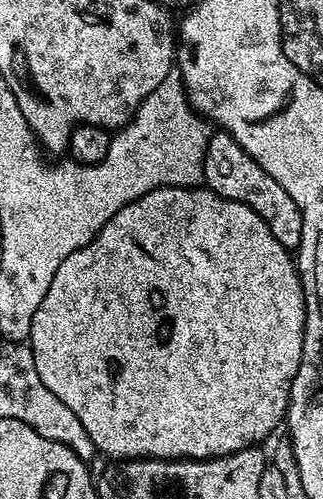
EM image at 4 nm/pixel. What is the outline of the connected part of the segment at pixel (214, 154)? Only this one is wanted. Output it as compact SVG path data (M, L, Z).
M220 129L209 134L208 144L206 145L206 157L204 158L204 183L209 191L218 193L230 201L238 201L242 205L250 205L266 225L270 225L270 233L278 237L278 241L283 247L289 249L299 248L302 241L302 213L298 205L294 205L294 197L234 141L234 137L227 131Z

